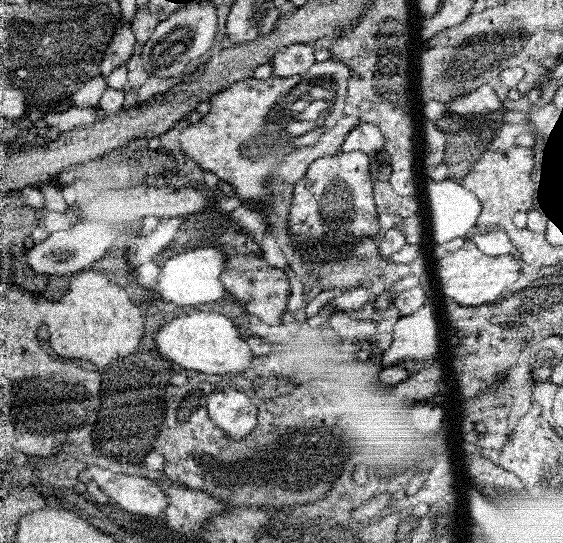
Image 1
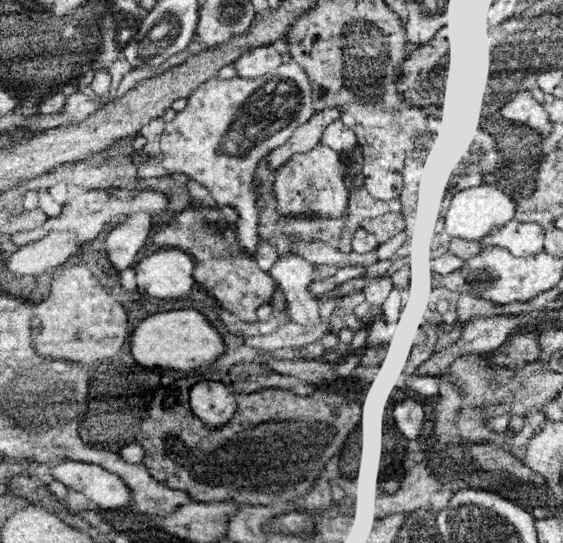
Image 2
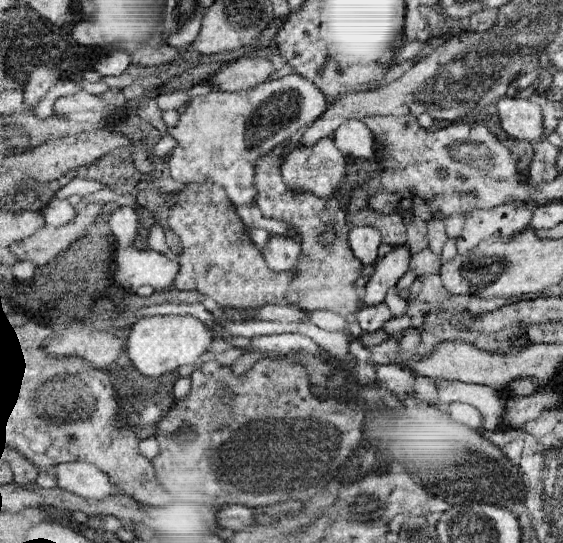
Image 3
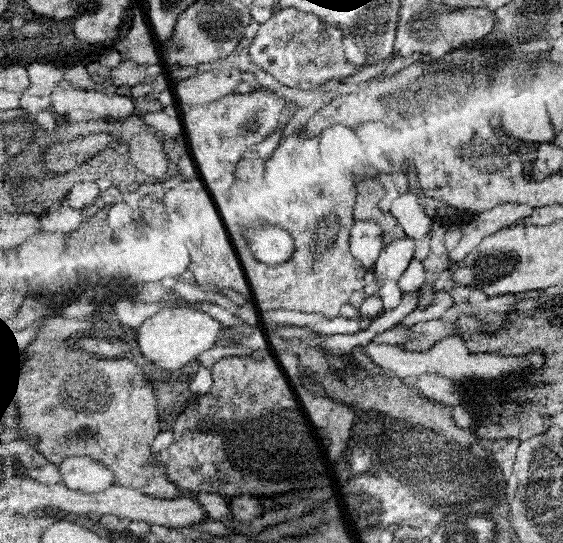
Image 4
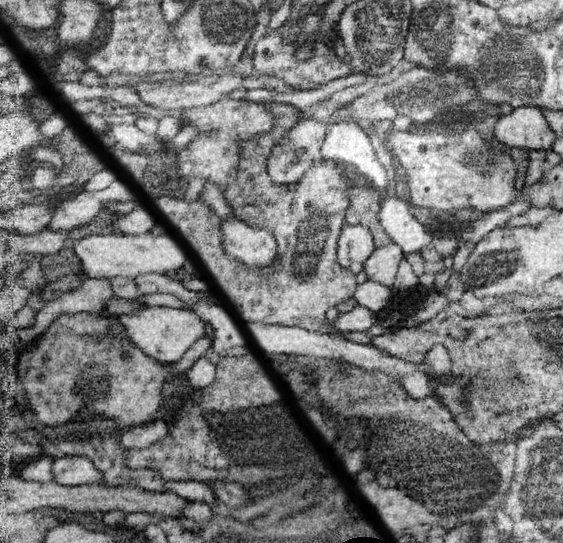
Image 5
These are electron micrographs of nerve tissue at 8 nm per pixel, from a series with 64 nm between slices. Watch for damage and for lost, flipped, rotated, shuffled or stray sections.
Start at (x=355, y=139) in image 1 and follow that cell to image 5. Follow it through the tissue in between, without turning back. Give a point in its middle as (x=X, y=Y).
(x=346, y=143)

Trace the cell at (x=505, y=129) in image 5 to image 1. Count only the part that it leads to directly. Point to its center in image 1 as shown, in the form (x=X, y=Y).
(x=485, y=101)

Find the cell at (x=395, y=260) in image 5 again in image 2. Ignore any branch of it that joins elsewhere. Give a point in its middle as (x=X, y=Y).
(x=377, y=289)

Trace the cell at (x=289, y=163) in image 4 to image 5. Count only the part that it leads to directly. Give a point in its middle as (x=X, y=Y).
(x=298, y=151)

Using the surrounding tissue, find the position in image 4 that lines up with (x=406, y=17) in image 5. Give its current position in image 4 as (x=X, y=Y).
(x=398, y=18)

